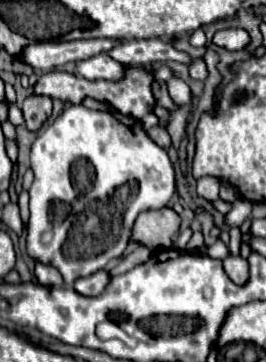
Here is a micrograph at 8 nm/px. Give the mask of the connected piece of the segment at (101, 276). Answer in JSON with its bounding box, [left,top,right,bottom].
[75,269,109,295]

